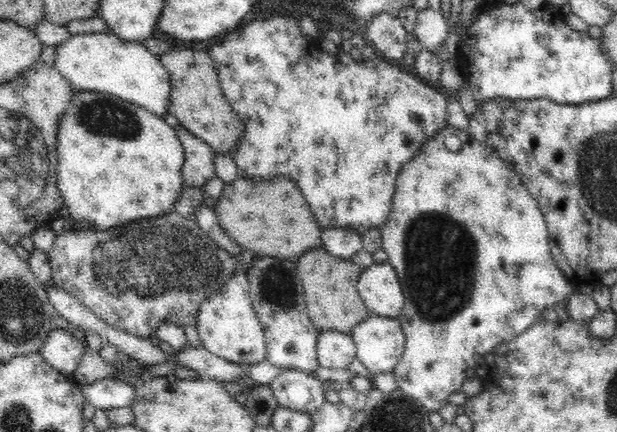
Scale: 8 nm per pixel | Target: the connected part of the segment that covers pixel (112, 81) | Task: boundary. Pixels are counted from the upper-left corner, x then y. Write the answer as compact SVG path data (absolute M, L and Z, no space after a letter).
M105 33L80 34L59 42L54 49L54 68L75 90L111 94L161 117L169 113L171 73L161 58L147 51L140 41L126 41Z

